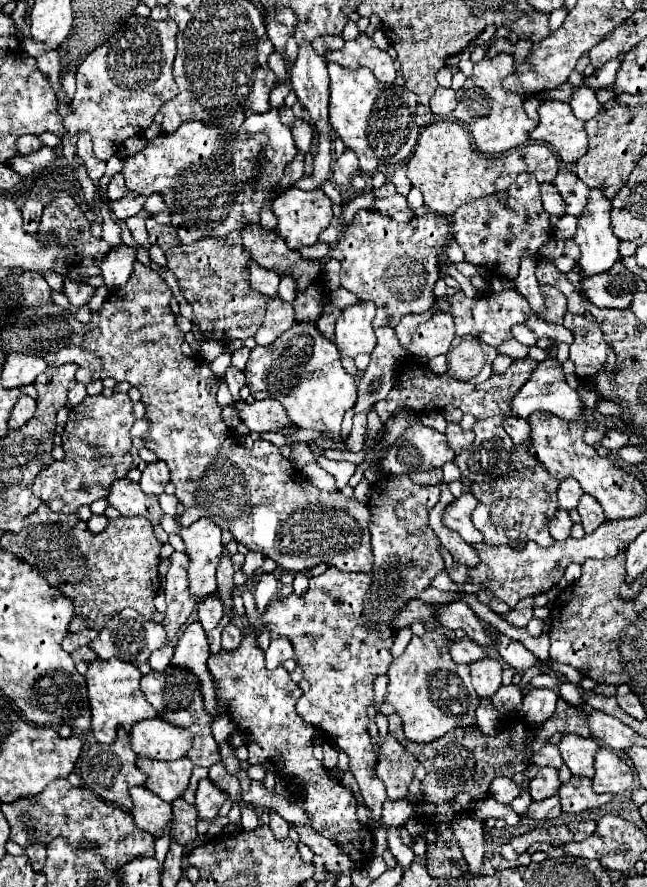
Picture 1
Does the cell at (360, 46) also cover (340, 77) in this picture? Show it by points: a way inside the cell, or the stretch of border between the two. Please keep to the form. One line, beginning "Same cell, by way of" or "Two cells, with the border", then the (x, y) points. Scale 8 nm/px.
Two cells, with the border (327, 62), (338, 63), (347, 69), (354, 70), (366, 67), (373, 72), (378, 82), (394, 83)

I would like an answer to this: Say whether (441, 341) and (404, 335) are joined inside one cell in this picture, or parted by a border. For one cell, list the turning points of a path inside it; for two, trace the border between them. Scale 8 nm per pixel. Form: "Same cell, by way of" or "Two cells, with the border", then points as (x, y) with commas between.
Two cells, with the border (406, 350), (408, 343), (412, 340), (413, 331), (421, 323), (428, 321), (434, 314), (440, 312)

